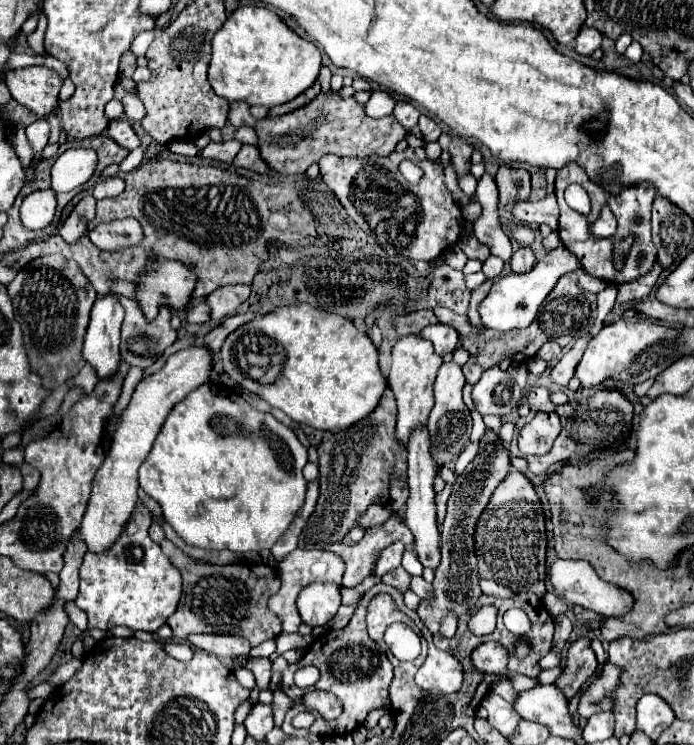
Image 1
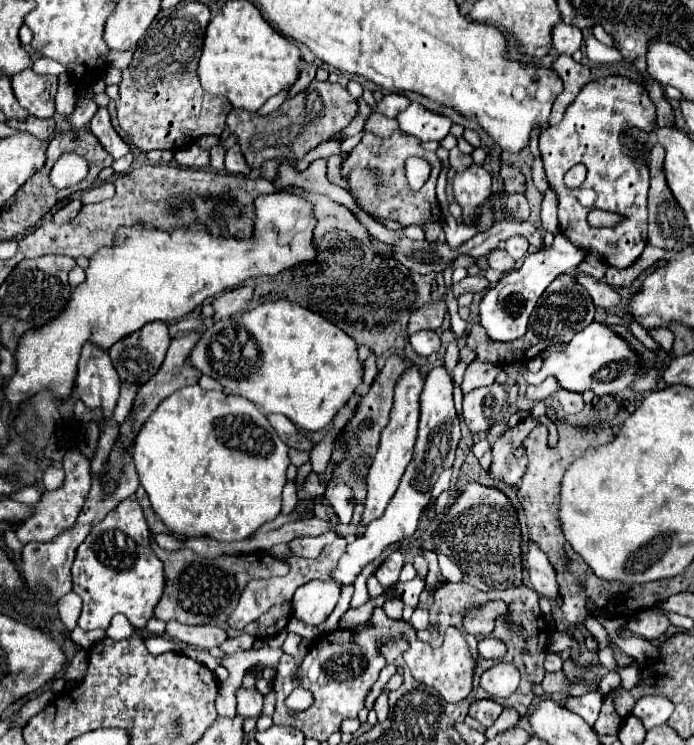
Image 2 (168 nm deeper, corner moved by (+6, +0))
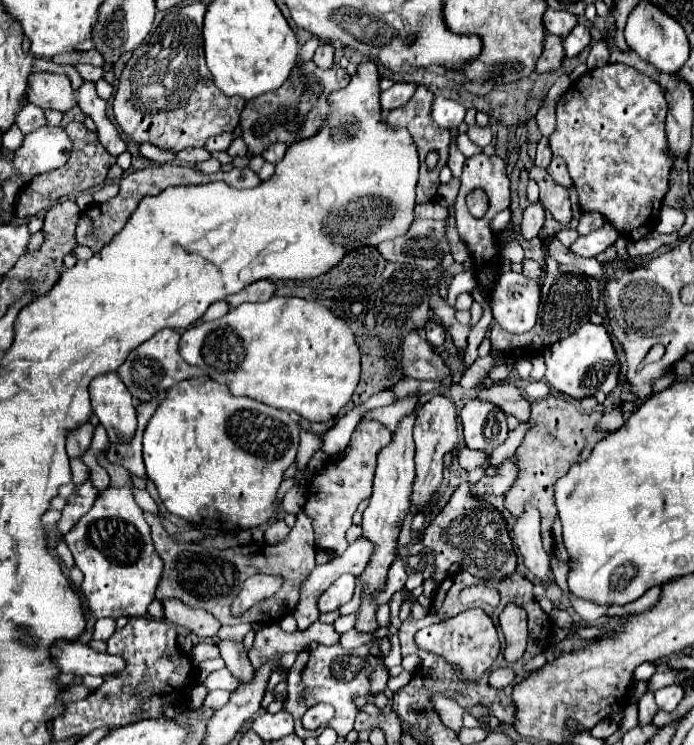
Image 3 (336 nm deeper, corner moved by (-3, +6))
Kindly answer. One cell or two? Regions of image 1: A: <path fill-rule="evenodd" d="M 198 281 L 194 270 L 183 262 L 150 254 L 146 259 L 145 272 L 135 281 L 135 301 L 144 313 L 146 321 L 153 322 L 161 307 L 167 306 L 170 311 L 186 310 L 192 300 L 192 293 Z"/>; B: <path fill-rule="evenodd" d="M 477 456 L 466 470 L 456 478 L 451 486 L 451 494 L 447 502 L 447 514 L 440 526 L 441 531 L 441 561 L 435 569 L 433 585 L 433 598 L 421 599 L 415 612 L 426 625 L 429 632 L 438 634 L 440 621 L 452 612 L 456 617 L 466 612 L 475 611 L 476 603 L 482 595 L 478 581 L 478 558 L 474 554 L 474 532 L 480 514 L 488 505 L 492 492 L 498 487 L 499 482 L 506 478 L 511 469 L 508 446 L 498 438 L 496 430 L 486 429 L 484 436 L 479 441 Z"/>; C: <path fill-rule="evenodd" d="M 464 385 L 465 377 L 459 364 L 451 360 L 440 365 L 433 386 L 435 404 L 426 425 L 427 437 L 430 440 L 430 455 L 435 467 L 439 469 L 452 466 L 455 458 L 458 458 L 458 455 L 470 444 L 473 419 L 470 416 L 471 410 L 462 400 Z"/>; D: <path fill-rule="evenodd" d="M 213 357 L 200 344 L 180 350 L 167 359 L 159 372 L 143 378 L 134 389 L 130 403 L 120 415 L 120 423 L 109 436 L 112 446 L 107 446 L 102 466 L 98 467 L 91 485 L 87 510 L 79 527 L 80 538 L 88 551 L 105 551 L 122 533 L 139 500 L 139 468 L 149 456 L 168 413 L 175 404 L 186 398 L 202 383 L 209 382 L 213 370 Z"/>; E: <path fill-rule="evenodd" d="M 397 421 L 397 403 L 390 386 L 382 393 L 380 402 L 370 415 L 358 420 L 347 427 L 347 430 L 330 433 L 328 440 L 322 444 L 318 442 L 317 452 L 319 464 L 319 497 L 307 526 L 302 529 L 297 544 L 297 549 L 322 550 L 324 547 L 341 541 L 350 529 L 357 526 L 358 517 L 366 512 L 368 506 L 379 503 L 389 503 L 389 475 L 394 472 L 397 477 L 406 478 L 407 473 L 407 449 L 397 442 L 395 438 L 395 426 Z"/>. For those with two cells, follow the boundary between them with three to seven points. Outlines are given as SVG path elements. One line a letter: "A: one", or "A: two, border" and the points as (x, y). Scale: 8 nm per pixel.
A: one
B: one
C: one
D: one
E: one

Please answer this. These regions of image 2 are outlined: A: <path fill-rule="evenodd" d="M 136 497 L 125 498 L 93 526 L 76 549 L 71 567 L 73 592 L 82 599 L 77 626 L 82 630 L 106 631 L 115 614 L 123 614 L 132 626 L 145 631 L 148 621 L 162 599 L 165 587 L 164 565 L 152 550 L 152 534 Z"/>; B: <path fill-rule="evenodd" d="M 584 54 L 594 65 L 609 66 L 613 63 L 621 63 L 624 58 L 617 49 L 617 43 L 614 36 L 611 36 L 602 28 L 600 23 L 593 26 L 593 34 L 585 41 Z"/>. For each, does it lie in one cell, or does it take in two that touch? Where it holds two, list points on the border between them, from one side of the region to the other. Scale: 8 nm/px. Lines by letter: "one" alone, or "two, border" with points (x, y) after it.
A: one
B: two, border (592, 34), (602, 43), (616, 49)

